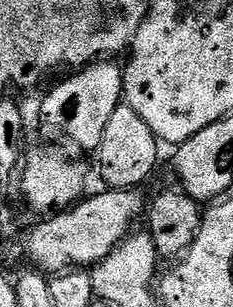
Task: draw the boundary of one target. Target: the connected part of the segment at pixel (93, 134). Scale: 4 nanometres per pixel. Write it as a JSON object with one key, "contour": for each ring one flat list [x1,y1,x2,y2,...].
{"contour":[[103,58,85,68,75,71,63,84,58,84,42,100,42,112,46,120,62,136,67,136,78,148,97,150,108,118,116,114,118,105,123,103,122,77,124,68,121,63,113,64,113,59]]}

